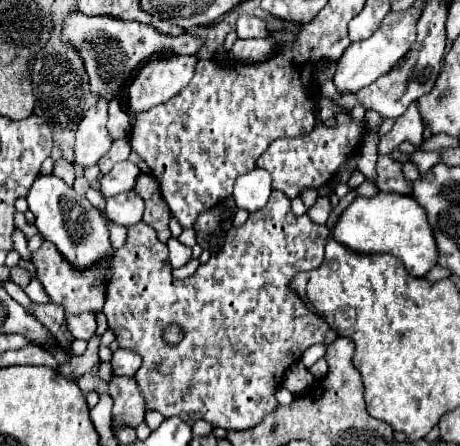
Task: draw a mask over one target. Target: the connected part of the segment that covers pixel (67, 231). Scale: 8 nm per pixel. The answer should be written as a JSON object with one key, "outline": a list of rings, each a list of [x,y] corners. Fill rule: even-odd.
{"outline":[[[38,175],[26,193],[26,201],[28,209],[36,217],[38,231],[44,235],[44,239],[52,241],[72,265],[84,269],[86,265],[92,265],[98,259],[112,259],[114,249],[110,247],[104,215],[96,207],[92,207],[86,197],[80,199],[76,191],[70,185],[66,185],[60,177]]]}

